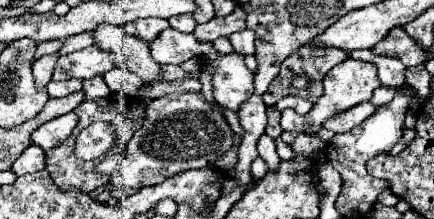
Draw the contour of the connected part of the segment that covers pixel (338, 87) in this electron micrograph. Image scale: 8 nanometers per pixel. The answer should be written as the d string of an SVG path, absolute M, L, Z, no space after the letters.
M347 58L341 64L337 64L331 72L327 72L327 76L323 78L323 96L315 102L315 106L309 114L301 116L291 109L285 109L281 112L281 128L283 130L305 132L305 134L317 134L317 130L321 128L321 124L327 118L331 118L335 114L341 114L341 112L353 108L359 102L369 100L377 86L379 86L379 78L377 78L377 66L375 64Z

